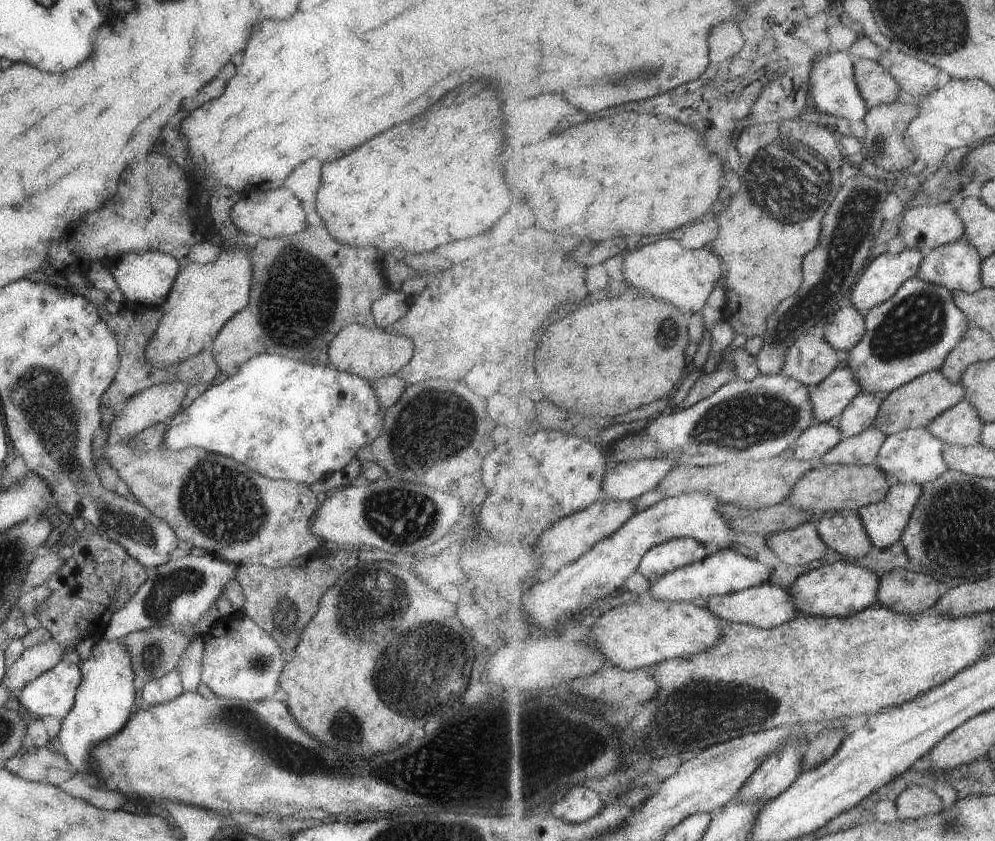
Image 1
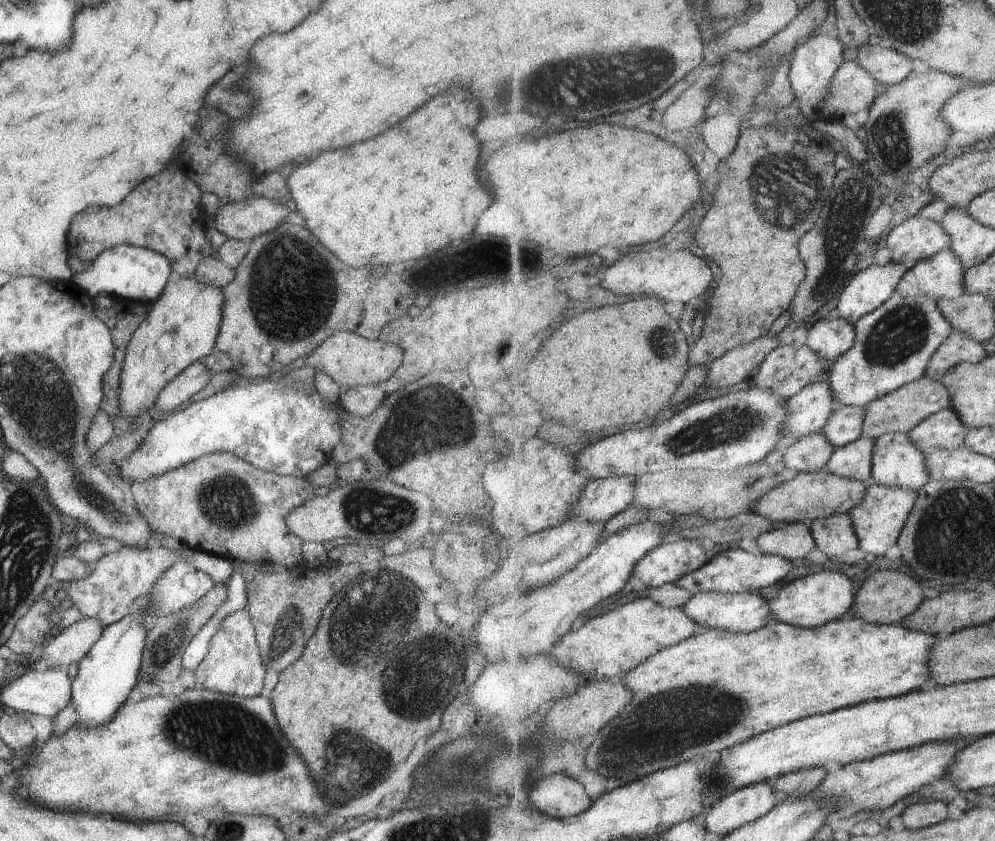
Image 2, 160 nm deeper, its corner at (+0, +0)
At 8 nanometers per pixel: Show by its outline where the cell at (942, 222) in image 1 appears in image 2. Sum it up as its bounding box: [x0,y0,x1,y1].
[886,216,951,267]

